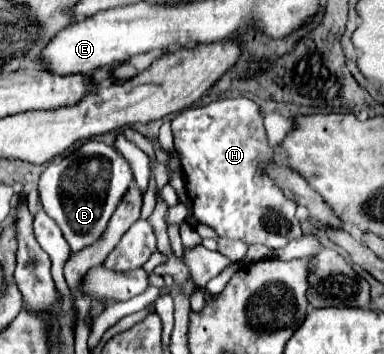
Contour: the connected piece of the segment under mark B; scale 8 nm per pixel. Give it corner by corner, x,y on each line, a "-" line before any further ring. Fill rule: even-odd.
98,138
86,140
78,150
66,154
64,158
56,158
48,164
38,180
40,204
46,214
60,226
70,250
82,250
86,246
96,244
130,184
134,182
134,174
124,156
104,144

